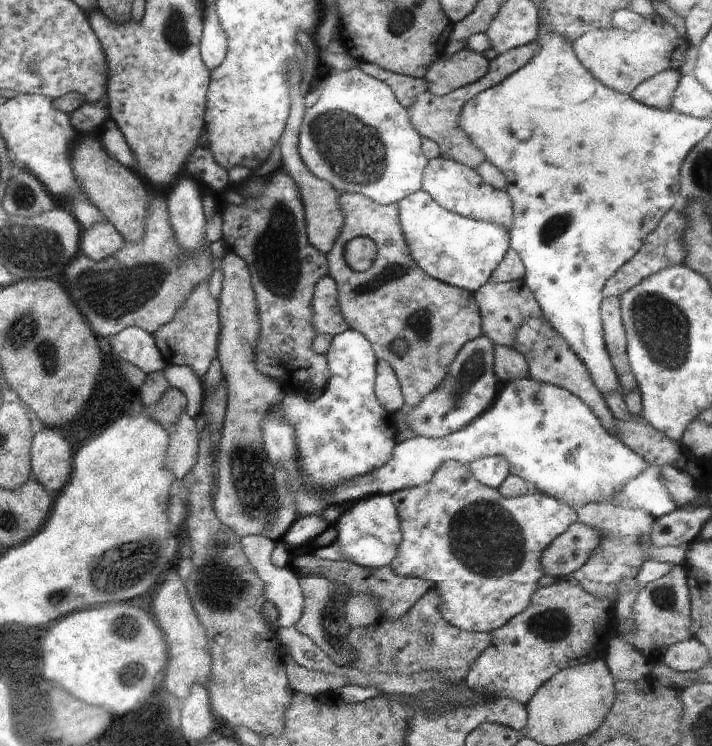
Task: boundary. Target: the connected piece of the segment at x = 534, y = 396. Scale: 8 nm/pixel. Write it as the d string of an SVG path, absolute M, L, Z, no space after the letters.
M529 377L515 379L506 383L504 390L500 392L499 396L496 396L493 404L464 429L438 439L422 436L408 438L408 440L404 440L404 442L394 446L391 456L383 466L373 469L367 474L348 479L348 481L342 481L338 484L332 483L331 491L326 489L317 491L314 487L309 488L309 484L304 481L305 478L299 467L295 426L290 421L287 421L282 405L276 405L261 417L261 422L259 423L261 446L264 446L265 458L268 458L268 463L274 470L282 469L288 475L288 484L294 497L298 518L318 515L327 507L340 505L347 501L356 502L369 495L378 493L390 495L399 489L425 484L432 479L439 465L445 461L455 461L466 465L482 457L502 457L506 460L511 475L523 479L530 487L536 488L544 495L559 499L574 509L589 503L616 503L617 499L615 497L623 487L647 469L648 463L646 460L628 449L618 438L612 437L602 427L592 410L568 390L538 383Z

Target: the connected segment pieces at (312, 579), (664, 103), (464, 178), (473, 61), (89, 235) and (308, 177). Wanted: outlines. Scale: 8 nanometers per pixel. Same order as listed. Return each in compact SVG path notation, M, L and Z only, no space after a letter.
M300 575L300 589L303 595L303 614L301 620L293 627L308 636L336 665L347 667L353 662L353 651L349 648L345 615L349 590L345 584L338 584L319 575Z
M666 70L642 82L629 96L639 104L659 109L671 110L674 92L679 86L681 72Z
M430 159L423 173L422 191L425 191L441 208L480 221L498 224L508 234L513 220L513 203L506 190L490 187L483 182L476 169L451 159Z
M463 50L452 55L444 54L425 69L424 80L427 90L432 95L443 96L455 89L476 83L489 72L489 61L480 53Z
M108 220L94 224L90 229L81 228L81 230L80 252L94 261L102 261L120 251L125 242Z
M286 62L284 66L286 66L286 72L288 72L288 76L286 76L286 86L288 86L288 90L290 90L290 116L288 116L288 120L286 120L284 134L282 134L282 138L280 138L280 154L282 155L282 160L284 160L286 172L296 182L304 204L308 241L315 250L318 250L325 256L333 248L334 242L343 224L343 217L336 203L336 198L340 194L334 191L330 184L315 178L305 166L300 154L298 154L298 136L302 116L304 116L304 100L302 100L302 94L300 94L302 72L300 72L298 68L294 68L292 62Z

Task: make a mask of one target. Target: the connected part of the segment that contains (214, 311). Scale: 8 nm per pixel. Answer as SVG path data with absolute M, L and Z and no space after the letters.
M209 282L199 285L190 294L186 303L177 311L175 318L170 323L160 326L152 334L155 346L168 366L189 366L201 382L205 380L212 358L216 357L216 344L220 329L218 299L214 300L210 296L208 284Z

